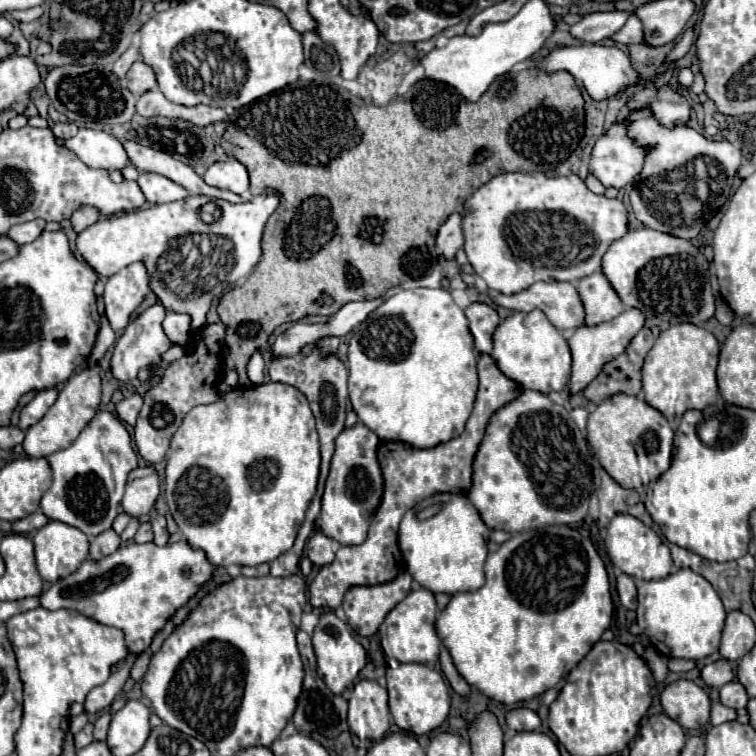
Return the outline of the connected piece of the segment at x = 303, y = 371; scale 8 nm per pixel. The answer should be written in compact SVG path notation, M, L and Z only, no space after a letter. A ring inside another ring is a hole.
M308 344L298 354L290 356L290 358L286 358L286 356L272 358L268 374L274 382L290 384L290 386L298 388L308 398L310 408L312 408L314 418L316 418L316 428L318 428L318 434L320 434L322 478L326 478L328 466L330 466L330 460L332 460L332 454L334 454L334 440L344 430L346 400L348 400L348 390L346 390L348 368L346 368L346 362L342 362L336 352L324 352L316 344Z

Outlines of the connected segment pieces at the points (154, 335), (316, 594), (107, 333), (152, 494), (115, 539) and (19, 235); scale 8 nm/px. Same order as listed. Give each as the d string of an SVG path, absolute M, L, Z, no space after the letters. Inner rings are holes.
M154 304L150 308L146 308L142 314L138 314L124 330L124 334L118 338L114 352L112 352L112 360L110 360L110 368L114 378L122 380L122 382L130 382L138 376L140 368L144 368L146 364L158 364L160 356L172 346L172 342L168 340L168 336L162 330L162 320L164 320L164 306L162 304Z
M480 354L478 358L478 376L480 376L480 390L474 402L474 410L466 422L466 430L458 438L452 438L450 442L438 444L428 450L420 450L404 442L382 442L378 446L378 462L386 482L384 482L382 502L368 528L368 538L360 546L342 546L336 552L336 560L330 566L320 568L316 578L310 582L312 606L336 610L338 606L342 606L342 598L348 588L384 584L396 578L404 570L404 560L398 550L396 534L398 534L398 524L406 514L406 510L416 506L416 502L438 492L468 494L472 486L472 462L486 434L492 414L522 394L522 386L512 382L508 376L504 376L488 354Z
M104 318L104 320L102 320L102 324L100 324L100 332L98 332L96 344L94 344L94 348L92 348L92 354L88 356L88 364L96 364L96 362L106 354L106 350L114 344L114 340L116 340L114 330L110 328L108 320Z
M138 466L128 474L126 492L122 498L122 510L132 518L144 516L152 510L160 494L160 478L154 466Z
M110 528L98 536L92 538L90 542L90 558L92 560L100 560L112 552L116 552L120 548L120 536Z
M32 220L32 222L26 222L26 224L18 224L18 226L10 228L8 238L12 238L18 246L22 246L22 244L34 242L42 234L44 226L46 226L44 220Z

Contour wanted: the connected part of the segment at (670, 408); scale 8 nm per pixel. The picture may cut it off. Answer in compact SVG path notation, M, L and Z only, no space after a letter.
M676 324L664 330L652 350L648 352L642 368L644 400L660 410L668 420L690 408L704 410L718 400L716 366L718 366L720 344L712 332L694 324Z

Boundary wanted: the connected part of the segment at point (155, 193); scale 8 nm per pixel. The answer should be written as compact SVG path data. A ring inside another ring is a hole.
M142 172L138 176L138 186L150 204L174 202L174 200L182 200L188 196L188 192L182 186L174 184L172 180L168 180L166 176L160 176L160 174Z

